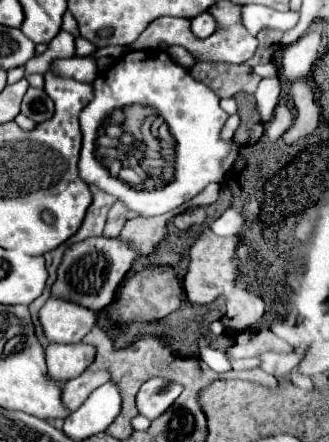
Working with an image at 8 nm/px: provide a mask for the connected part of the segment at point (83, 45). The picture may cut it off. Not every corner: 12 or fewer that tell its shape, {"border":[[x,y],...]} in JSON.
{"border":[[83,37],[75,39],[77,57],[95,53],[95,45]]}

